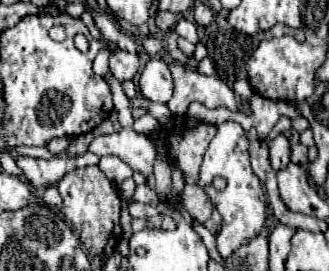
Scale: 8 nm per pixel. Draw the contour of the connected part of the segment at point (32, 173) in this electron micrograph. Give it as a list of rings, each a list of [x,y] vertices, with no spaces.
[[[84,153],[78,157],[56,157],[56,159],[32,159],[32,157],[18,157],[18,167],[22,169],[24,177],[34,185],[36,189],[46,189],[50,185],[56,185],[62,175],[82,167],[82,165],[98,165],[100,157],[94,153]]]

